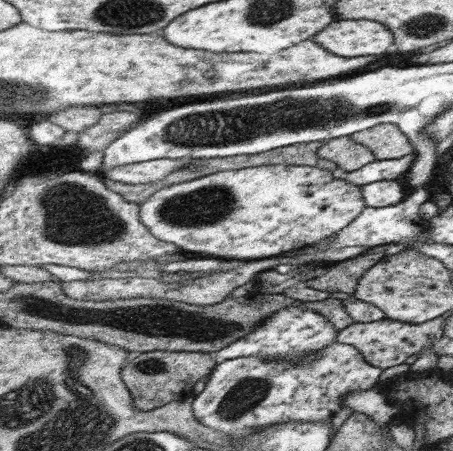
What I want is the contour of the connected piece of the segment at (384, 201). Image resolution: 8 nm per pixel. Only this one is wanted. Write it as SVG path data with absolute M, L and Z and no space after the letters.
M397 179L380 180L361 186L365 205L372 208L394 206L409 195L409 186L400 185Z

